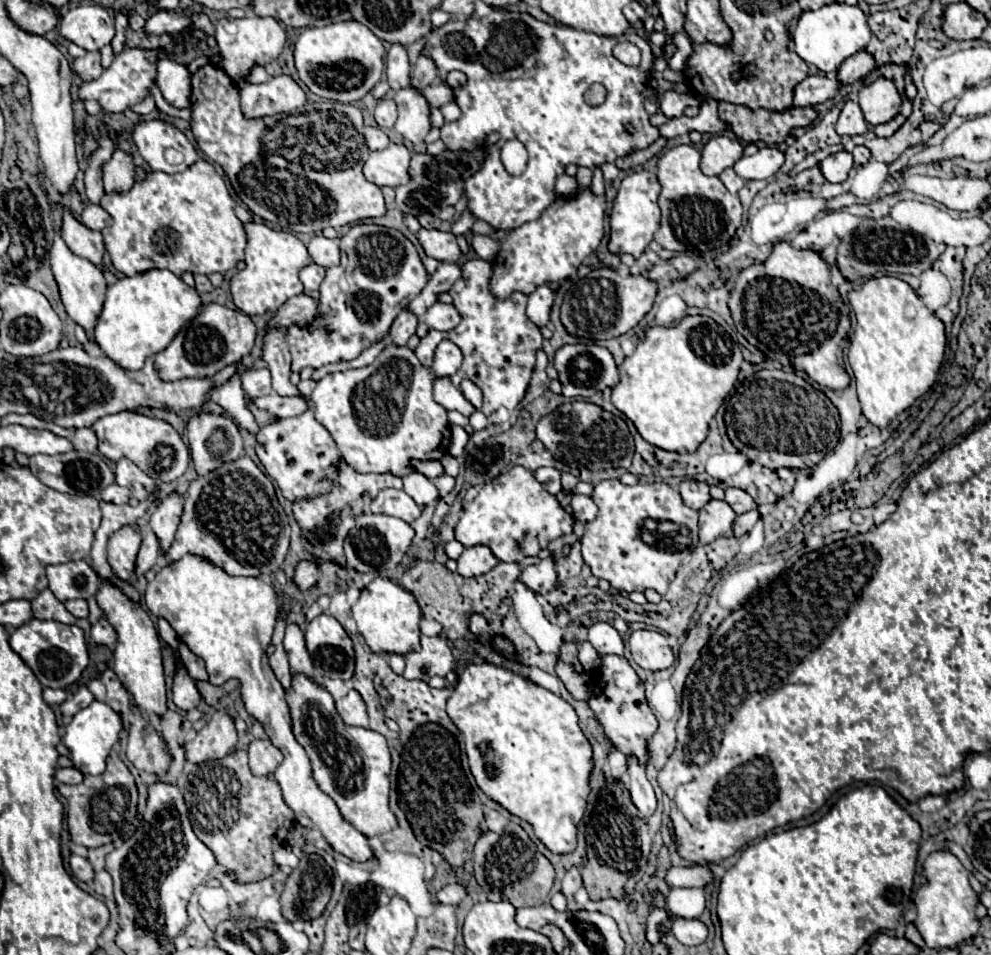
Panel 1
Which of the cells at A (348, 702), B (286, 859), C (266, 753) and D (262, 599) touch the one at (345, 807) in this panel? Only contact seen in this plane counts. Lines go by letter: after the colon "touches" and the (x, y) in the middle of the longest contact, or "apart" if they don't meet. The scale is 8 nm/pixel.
A: touches (343, 720)
B: apart
C: apart
D: touches (311, 772)

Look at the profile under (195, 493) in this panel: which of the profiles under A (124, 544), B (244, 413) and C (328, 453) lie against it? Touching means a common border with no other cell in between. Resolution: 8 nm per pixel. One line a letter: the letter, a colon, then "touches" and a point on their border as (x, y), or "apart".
A: apart
B: apart
C: touches (267, 475)

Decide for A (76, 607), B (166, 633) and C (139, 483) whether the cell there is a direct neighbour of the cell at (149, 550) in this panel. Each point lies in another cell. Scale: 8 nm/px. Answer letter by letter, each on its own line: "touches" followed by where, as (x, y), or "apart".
A: apart
B: apart
C: apart

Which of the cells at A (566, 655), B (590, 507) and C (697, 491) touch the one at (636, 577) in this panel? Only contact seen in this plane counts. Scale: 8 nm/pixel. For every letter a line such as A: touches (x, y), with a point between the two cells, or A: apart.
A: apart
B: touches (597, 511)
C: touches (683, 500)

